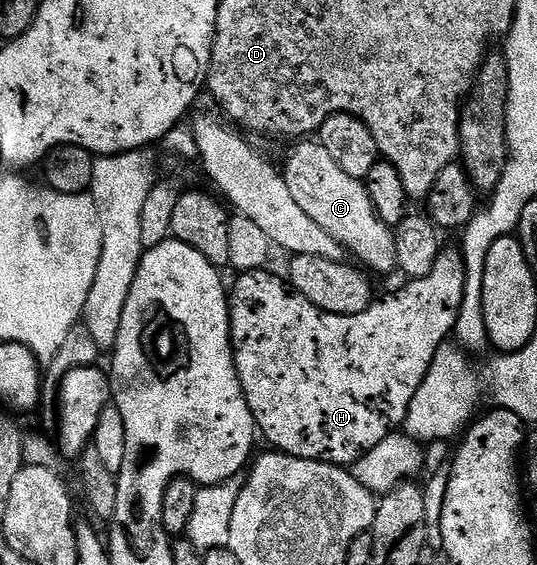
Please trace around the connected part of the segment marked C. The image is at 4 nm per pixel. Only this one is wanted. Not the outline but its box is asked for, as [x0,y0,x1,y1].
[282,141,396,275]

